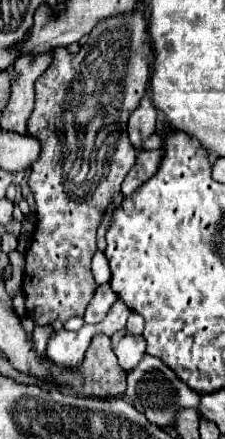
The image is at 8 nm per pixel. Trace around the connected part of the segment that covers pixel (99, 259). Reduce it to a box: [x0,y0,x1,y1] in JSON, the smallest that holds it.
[92,251,110,285]

